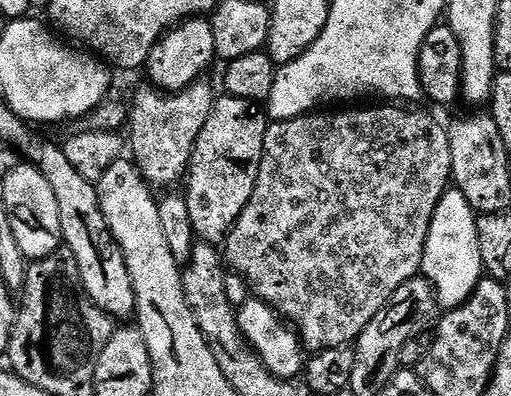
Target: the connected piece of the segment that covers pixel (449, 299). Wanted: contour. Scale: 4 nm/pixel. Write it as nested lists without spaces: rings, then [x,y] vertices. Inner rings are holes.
[[[457,188],[447,189],[429,224],[420,266],[421,275],[435,291],[437,305],[446,312],[462,305],[478,288],[484,267],[476,213]]]

